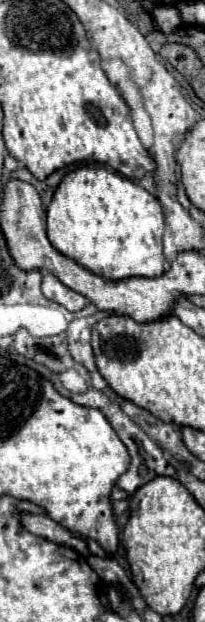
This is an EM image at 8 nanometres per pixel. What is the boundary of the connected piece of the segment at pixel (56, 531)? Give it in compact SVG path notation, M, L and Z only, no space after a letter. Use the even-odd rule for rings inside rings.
M19 513L19 521L21 525L31 531L33 535L39 535L39 537L45 537L53 543L59 543L59 545L67 545L75 551L79 551L81 555L89 555L89 549L87 545L75 537L71 531L67 531L65 527L61 527L59 523L55 523L53 519L49 519L47 515L31 515L31 513Z

